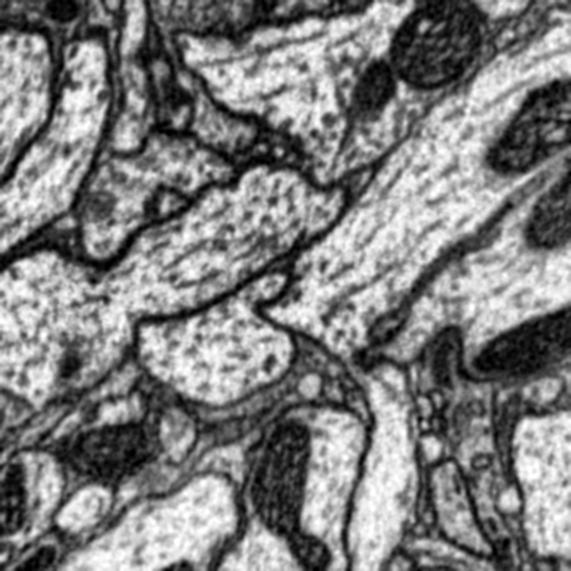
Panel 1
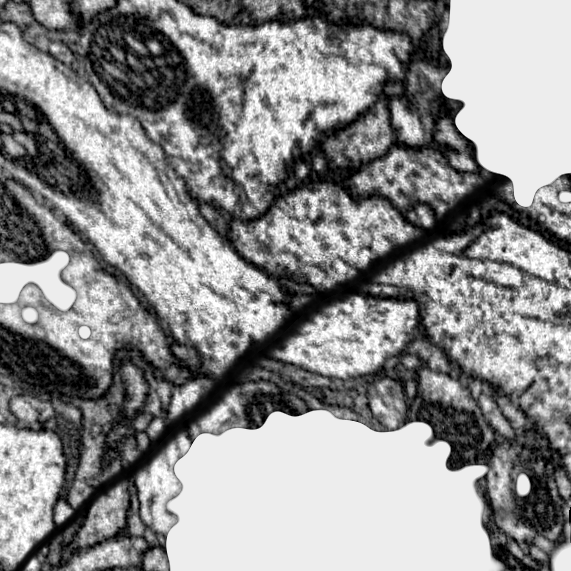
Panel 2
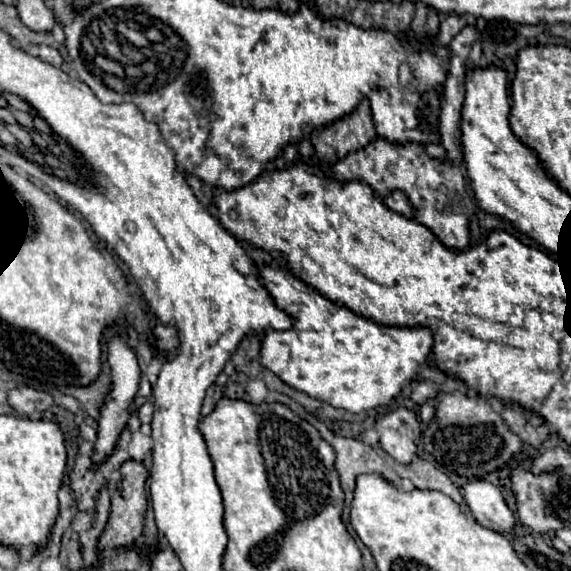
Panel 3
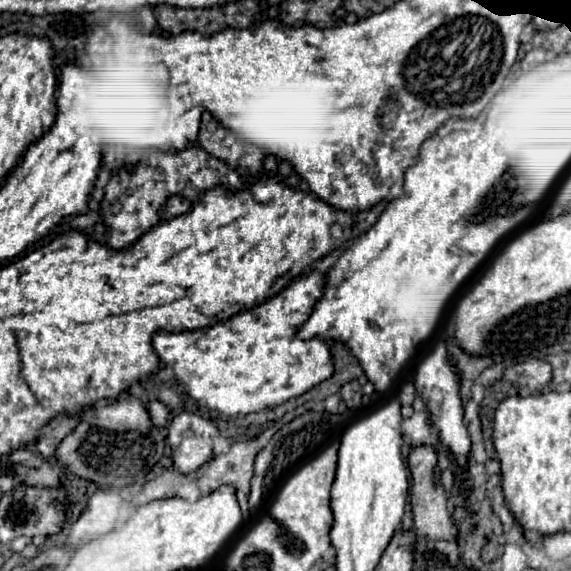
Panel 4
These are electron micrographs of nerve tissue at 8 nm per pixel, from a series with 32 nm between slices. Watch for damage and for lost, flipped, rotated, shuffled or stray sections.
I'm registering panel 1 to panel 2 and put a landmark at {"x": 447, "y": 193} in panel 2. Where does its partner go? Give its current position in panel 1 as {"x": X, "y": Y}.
{"x": 142, "y": 177}

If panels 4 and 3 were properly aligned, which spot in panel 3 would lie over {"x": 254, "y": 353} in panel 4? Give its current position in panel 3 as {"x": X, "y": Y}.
{"x": 334, "y": 347}

